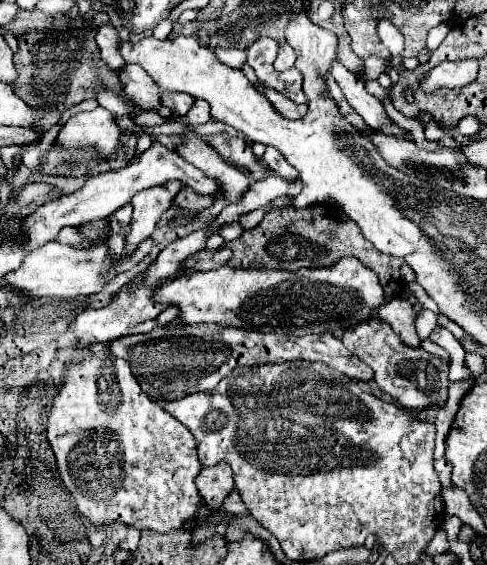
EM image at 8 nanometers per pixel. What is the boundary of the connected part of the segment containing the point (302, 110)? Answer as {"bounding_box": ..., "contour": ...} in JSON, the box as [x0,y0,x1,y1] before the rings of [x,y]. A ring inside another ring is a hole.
{"bounding_box":[264,86,308,120],"contour":[[[264,86],[264,96],[268,98],[268,102],[274,104],[276,112],[282,114],[284,118],[294,118],[296,120],[296,118],[302,118],[306,114],[306,108],[308,108],[306,104],[296,104],[292,100],[288,100],[286,96],[282,96],[280,92],[272,90],[272,88]]]}

